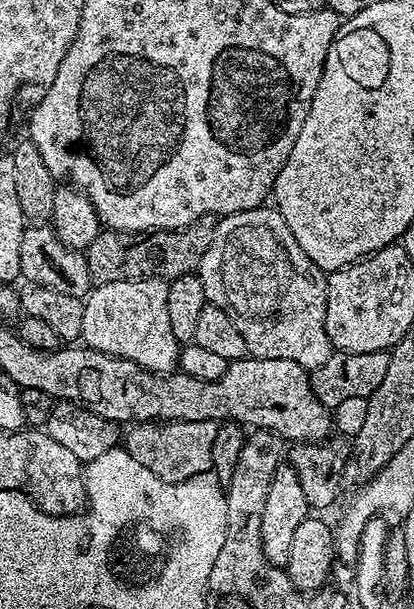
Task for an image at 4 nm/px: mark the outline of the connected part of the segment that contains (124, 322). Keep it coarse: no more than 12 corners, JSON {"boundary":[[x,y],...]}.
{"boundary":[[105,281],[79,340],[152,373],[178,365],[169,282]]}

